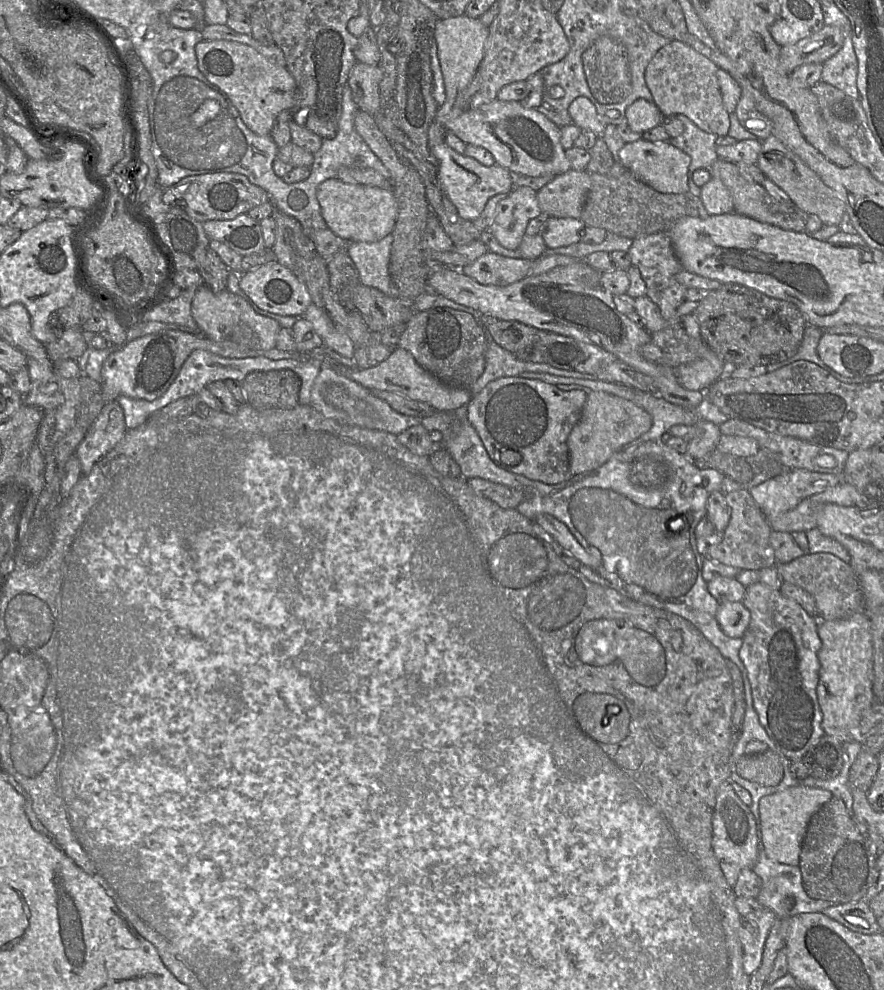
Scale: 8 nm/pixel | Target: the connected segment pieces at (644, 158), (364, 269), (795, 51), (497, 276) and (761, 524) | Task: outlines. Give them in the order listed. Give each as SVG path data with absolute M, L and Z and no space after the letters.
M639 139L627 143L618 152L619 162L632 174L661 193L681 194L689 191L688 170L691 158L669 141L650 142Z
M391 233L375 242L350 241L347 248L347 253L358 270L360 283L388 296L396 296L389 274L392 242Z
M825 25L818 32L781 47L779 64L786 74L791 74L803 64L820 63L835 55L843 45L841 28Z
M486 252L461 271L483 285L508 286L528 276L533 260Z
M740 489L725 496L731 511L730 521L723 532L722 541L708 551L706 558L739 570L760 571L777 564L774 549L770 544L772 530L765 515L747 489Z

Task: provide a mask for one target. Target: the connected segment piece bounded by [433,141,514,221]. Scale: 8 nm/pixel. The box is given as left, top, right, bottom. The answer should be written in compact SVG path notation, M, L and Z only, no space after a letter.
M445 141L433 147L433 155L437 161L437 177L442 189L459 215L466 220L478 218L491 197L510 193L514 188L512 173L508 169L498 164L485 166L476 159L455 151Z

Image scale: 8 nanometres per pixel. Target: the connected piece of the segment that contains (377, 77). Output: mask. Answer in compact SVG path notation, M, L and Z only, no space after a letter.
M356 62L348 79L354 102L362 111L376 115L380 110L380 83L383 70L379 65Z

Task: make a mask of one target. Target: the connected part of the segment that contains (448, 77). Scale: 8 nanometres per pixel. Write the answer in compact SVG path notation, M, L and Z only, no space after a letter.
M466 14L438 20L435 29L435 42L438 47L438 56L444 77L446 100L437 111L436 122L445 124L465 111L463 91L472 81L484 57L486 41L489 34L479 18L471 18Z

